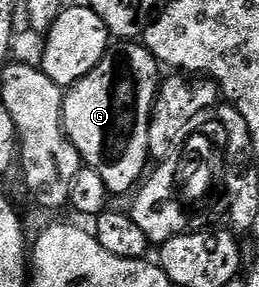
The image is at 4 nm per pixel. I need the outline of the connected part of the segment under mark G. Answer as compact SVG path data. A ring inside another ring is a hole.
M129 41L121 45L118 51L110 50L90 75L68 88L63 99L65 134L73 142L83 163L85 159L84 166L97 171L114 196L134 190L142 180L141 170L150 160L150 131L147 126L147 116L140 109L143 79L161 79L160 66L148 47L137 41Z

